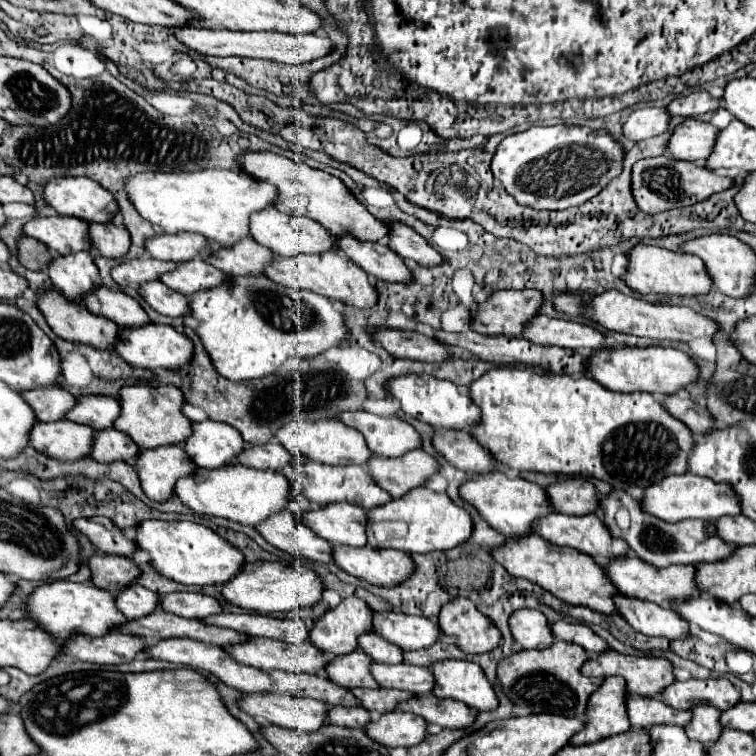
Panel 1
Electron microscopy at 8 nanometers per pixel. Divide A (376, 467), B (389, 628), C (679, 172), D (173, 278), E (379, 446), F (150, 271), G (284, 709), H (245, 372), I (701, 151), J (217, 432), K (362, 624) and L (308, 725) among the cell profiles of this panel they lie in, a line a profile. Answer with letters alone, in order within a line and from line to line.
A
B
C
D
E
F
G L
H
I
J
K

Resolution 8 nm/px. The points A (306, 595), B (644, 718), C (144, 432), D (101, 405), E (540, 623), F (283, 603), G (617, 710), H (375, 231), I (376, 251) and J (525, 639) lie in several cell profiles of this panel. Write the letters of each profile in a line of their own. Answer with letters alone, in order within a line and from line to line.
A F
B
C
D
E J
G
H
I

